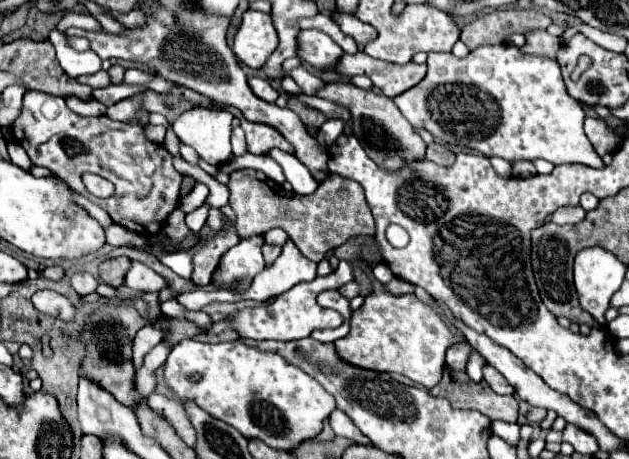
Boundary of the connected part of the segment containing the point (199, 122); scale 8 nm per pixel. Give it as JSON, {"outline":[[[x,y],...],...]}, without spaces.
{"outline":[[[192,108],[182,112],[174,122],[174,132],[182,144],[192,146],[208,164],[224,164],[232,156],[230,132],[232,114],[226,110]]]}

